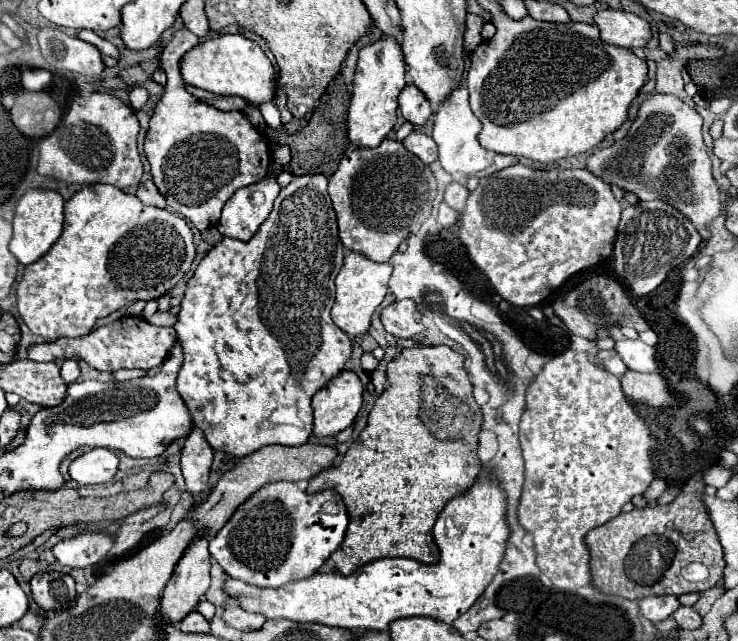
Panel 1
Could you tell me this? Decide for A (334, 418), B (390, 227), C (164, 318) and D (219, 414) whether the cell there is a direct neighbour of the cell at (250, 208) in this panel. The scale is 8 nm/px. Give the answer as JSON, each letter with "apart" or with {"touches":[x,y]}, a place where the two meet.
{"A":"apart","B":"apart","C":"apart","D":{"touches":[260,224]}}

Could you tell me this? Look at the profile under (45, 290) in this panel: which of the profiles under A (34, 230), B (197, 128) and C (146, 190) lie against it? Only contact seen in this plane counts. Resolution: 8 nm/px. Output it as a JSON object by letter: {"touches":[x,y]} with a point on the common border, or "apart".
{"A":{"touches":[56,240]},"B":{"touches":[179,214]},"C":{"touches":[148,205]}}

